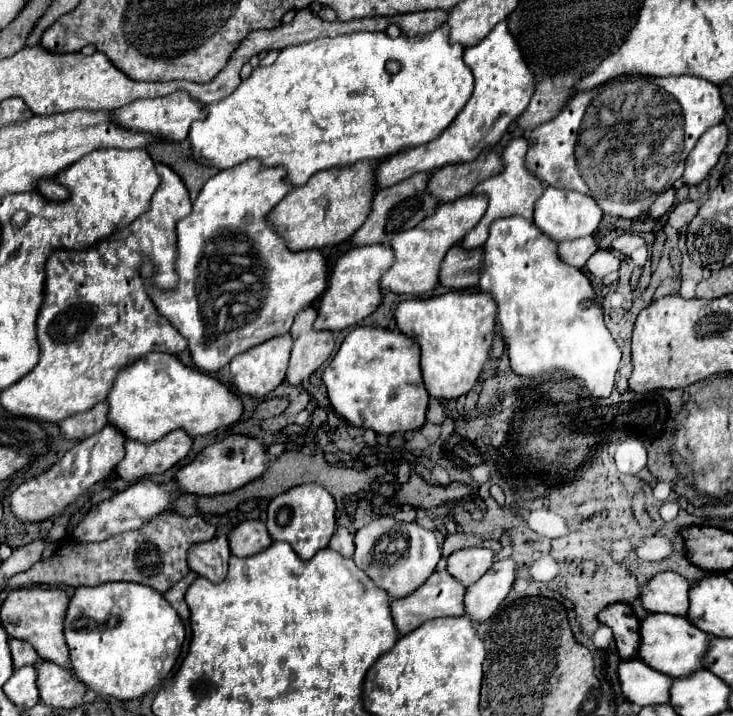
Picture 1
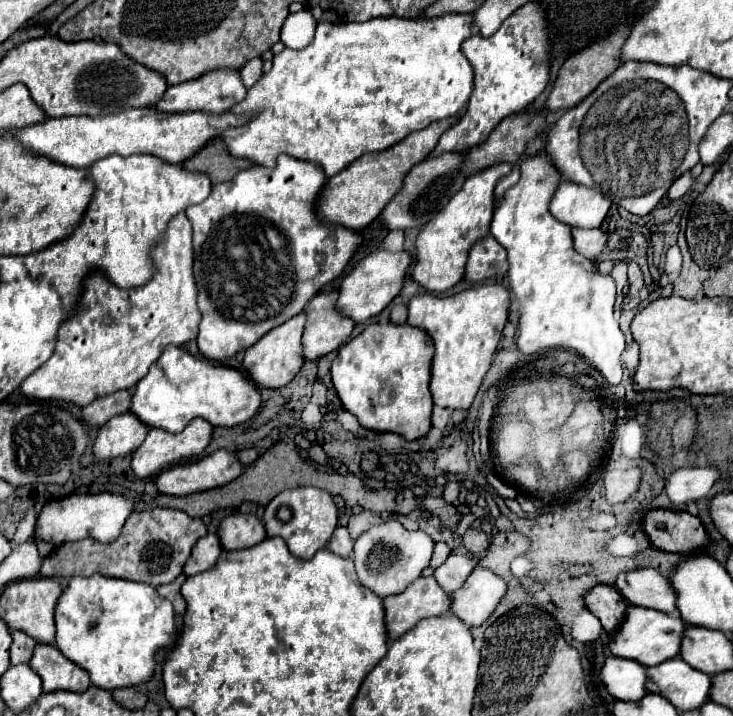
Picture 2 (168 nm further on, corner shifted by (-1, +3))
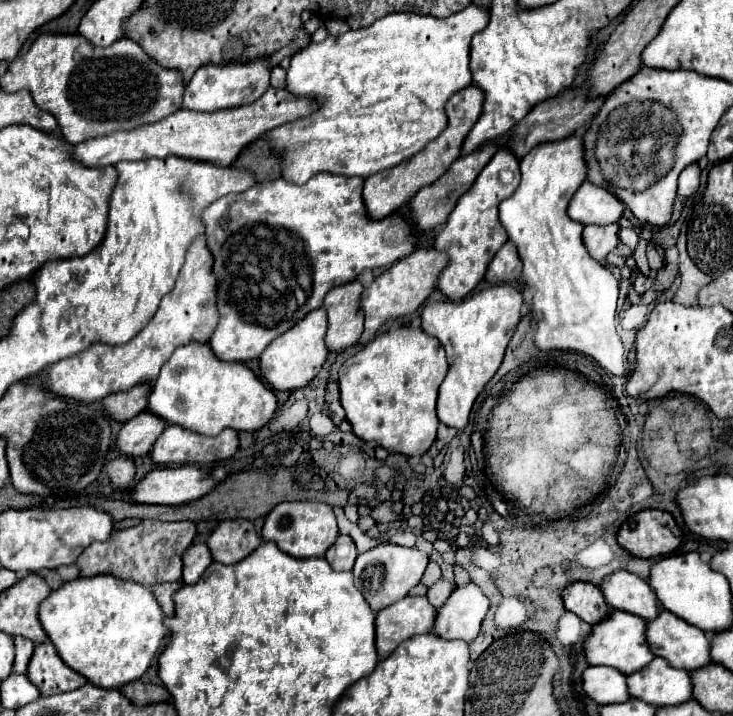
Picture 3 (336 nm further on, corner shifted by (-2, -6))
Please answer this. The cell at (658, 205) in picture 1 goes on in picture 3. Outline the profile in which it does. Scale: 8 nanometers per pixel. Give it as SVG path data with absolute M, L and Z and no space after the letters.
M697 162L689 164L683 170L683 174L679 176L679 194L681 196L693 196L697 192L697 188L699 188L699 174L701 174L701 170L699 170Z

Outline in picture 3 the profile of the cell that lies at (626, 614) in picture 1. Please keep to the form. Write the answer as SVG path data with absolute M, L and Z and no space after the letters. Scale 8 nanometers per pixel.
M571 582L561 590L563 606L587 624L597 624L609 614L609 606L597 586L589 582Z

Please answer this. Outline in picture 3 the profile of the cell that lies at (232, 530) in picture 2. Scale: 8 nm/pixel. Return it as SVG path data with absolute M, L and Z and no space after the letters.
M223 520L207 538L215 562L237 564L259 546L259 536L251 520Z

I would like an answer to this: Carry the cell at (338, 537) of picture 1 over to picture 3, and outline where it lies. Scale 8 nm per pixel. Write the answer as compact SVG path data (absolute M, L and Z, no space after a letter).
M341 534L335 540L335 544L327 550L325 558L327 558L327 562L331 564L333 570L351 570L353 564L355 564L355 558L357 558L355 542L349 536Z

